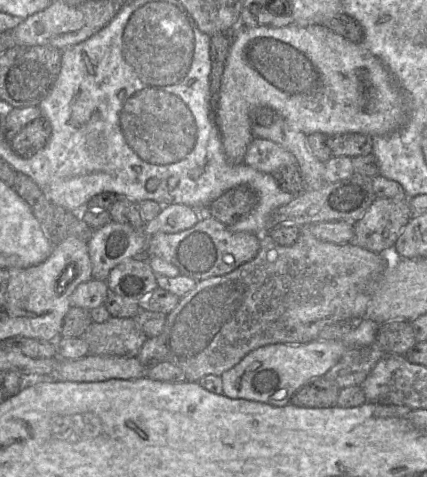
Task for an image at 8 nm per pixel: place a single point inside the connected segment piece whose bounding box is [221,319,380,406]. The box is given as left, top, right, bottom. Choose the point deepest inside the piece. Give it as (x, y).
(271, 374)

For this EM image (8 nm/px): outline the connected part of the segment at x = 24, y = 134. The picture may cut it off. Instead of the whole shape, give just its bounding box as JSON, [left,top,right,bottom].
[10,115,51,158]

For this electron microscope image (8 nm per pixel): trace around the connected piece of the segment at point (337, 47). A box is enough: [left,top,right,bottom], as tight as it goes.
[215,24,408,164]

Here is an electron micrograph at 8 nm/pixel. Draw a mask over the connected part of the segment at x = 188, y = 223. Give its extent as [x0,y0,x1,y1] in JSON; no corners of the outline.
[145,204,199,234]

